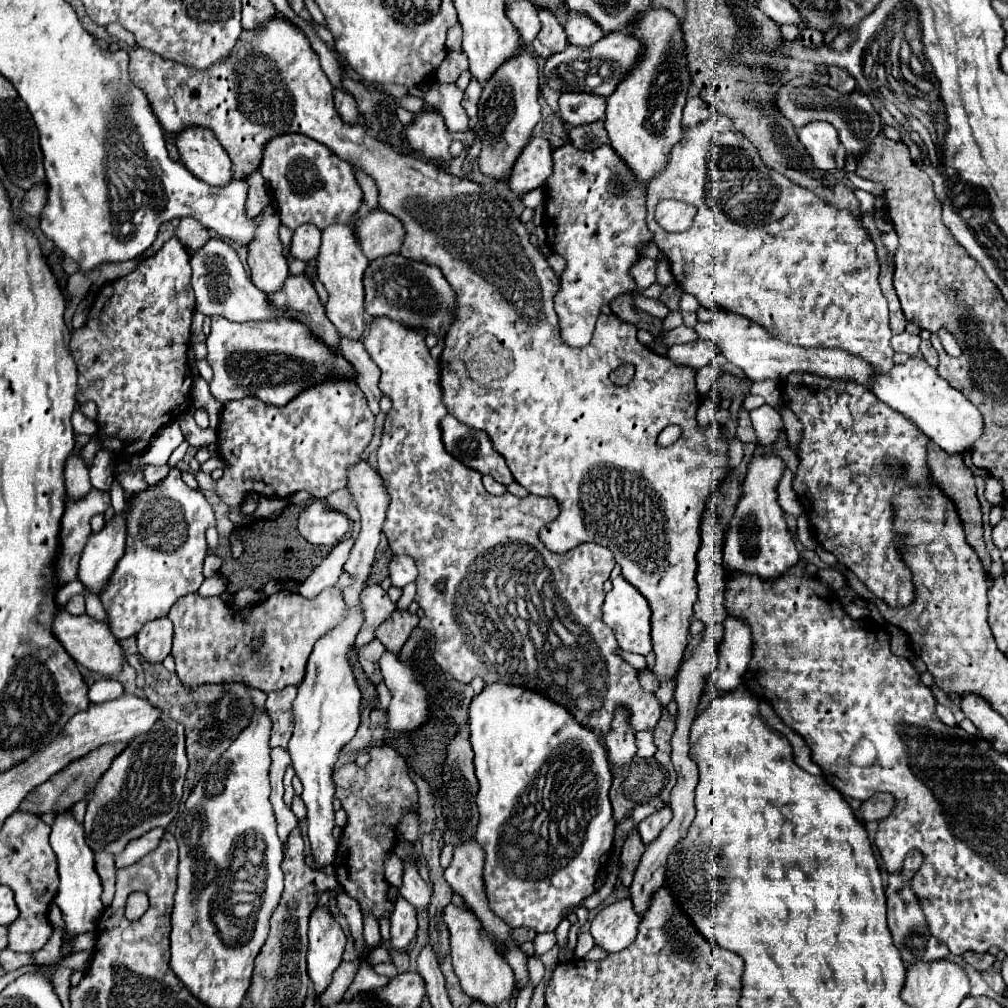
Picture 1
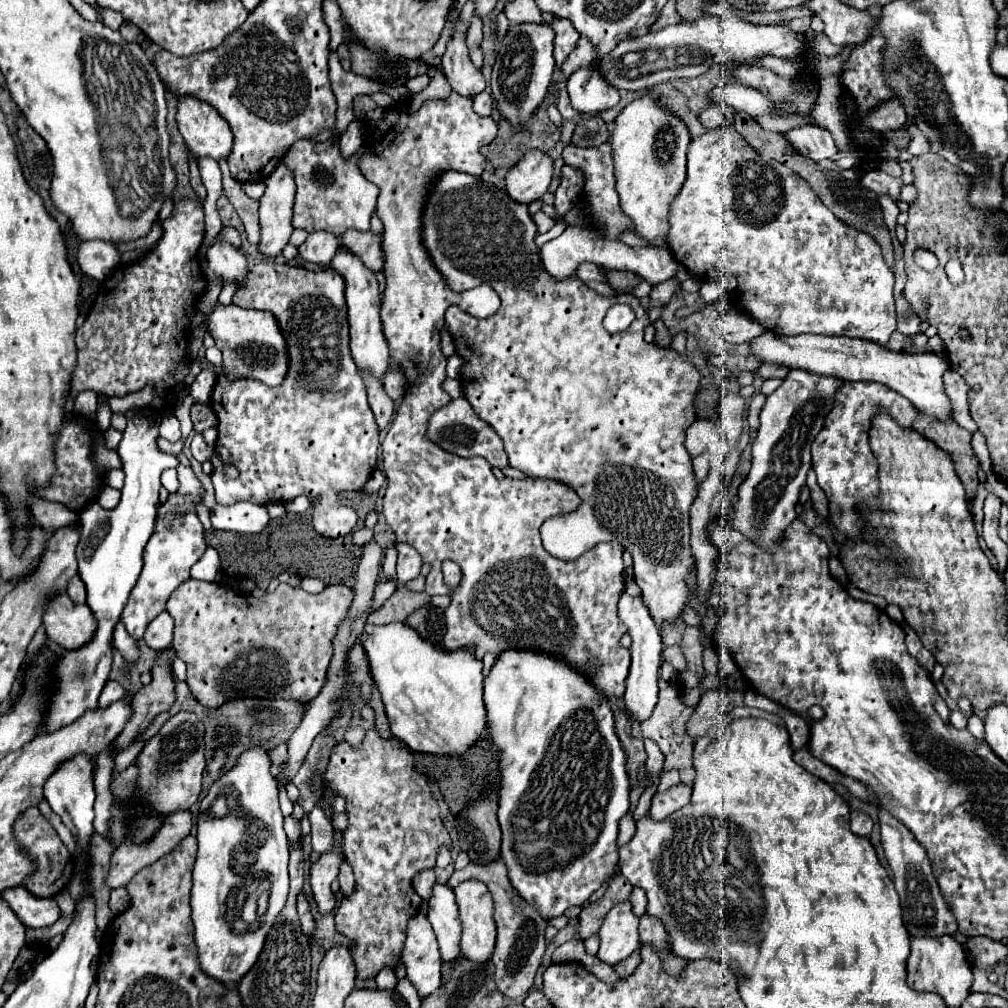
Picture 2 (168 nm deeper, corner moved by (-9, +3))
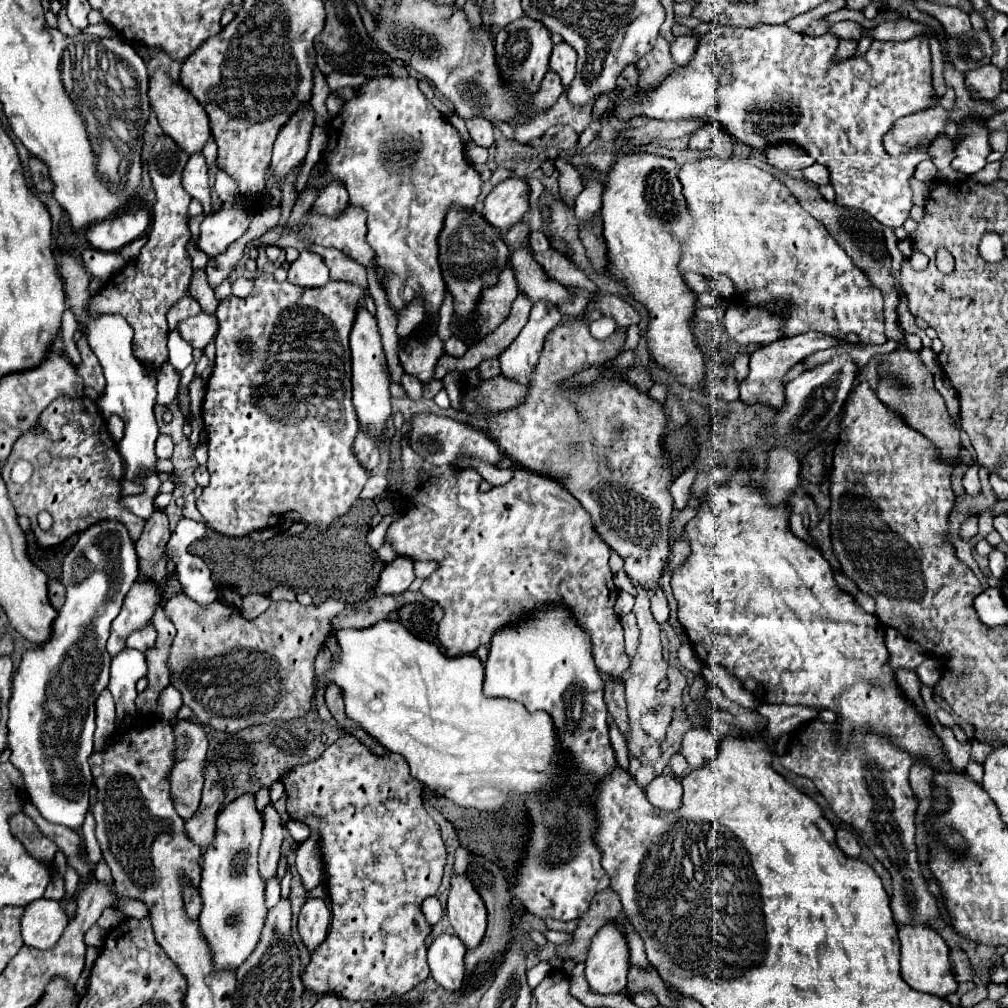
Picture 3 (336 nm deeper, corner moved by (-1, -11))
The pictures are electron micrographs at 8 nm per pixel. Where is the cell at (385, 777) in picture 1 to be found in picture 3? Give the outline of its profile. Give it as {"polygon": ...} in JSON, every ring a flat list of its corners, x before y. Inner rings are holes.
{"polygon":[[343,736,335,744,331,744,323,756,311,764,303,764,299,768,293,768,285,778,285,792,287,792,287,814,293,820,305,822,311,830,321,832,321,850,323,850,323,862,329,874,329,896,331,896,331,930,327,934,327,940,311,954,311,962,301,974,305,990,311,990,315,994,327,994,327,992,337,992,345,1000,371,1000,371,1002,387,1002,391,998,401,998,405,996,411,988,421,984,429,976,429,966,427,966,427,946,425,946,425,936,431,932,431,924,425,922,423,912,421,912,421,902,427,896,433,896,441,884,443,878,443,868,447,862,445,854,445,844,441,840,441,832,437,822,425,812,423,800,421,800,421,784,415,782,409,774,409,764,403,756,389,752,387,756,375,756,367,746,359,744,355,736]]}

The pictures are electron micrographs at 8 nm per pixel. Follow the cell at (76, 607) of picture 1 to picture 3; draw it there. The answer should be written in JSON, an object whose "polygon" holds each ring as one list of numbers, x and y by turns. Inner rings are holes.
{"polygon":[[49,580,49,600,53,608,61,608,63,600,65,600,65,586,61,584,61,580]]}

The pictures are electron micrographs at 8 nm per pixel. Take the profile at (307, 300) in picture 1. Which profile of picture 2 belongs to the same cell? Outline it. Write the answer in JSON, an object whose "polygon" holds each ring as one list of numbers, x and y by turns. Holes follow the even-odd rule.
{"polygon":[[261,260,261,262,257,262,255,266,249,268,247,280,233,294,233,304,241,306,241,308,267,310,267,312,271,312,275,316,275,320,277,320,277,324,281,328,281,334,285,338,289,370,287,370,287,376,285,376,281,386,267,386,267,384,263,384,259,380,227,380,225,376,217,378,217,384,215,384,211,400,209,400,209,406,213,408,213,412,215,412,217,420,219,420,219,424,217,424,219,438,217,438,217,444,215,444,215,452,217,452,217,458,221,460,221,464,223,466,235,466,239,470,239,476,233,480,233,478,229,478,225,474,223,468,215,468,213,474,211,474,213,488,215,488,215,498,223,506,231,506,231,504,237,504,237,502,253,502,253,504,265,506,265,504,285,504,285,502,291,502,297,496,307,496,313,502,313,526,315,526,315,530,319,534,327,536,327,538,345,536,345,534,349,534,353,530,353,526,357,522,357,514,355,514,353,508,341,504,337,494,341,490,361,490,363,488,363,484,371,478,371,474,373,474,373,470,377,466,377,448,379,448,379,430,375,426,375,416,371,414,371,408,369,408,369,402,367,402,367,392,365,392,365,384,363,384,361,372,355,366,353,356,349,352,349,324,347,324,347,304,345,304,345,280,333,268,319,270,319,272,307,272,307,270,297,268,293,264]]}

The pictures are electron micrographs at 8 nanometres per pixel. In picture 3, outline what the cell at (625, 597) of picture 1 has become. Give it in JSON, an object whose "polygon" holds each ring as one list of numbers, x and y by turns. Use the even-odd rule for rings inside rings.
{"polygon":[[623,592,619,598,617,598,617,604,615,604,615,612,619,614,619,616,625,616,627,612,631,612,633,610,633,602,635,598,631,596,631,594,627,594,627,592]]}

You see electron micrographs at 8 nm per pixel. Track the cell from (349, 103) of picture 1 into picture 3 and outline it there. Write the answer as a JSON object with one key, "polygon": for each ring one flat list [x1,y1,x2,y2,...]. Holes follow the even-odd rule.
{"polygon":[[329,180,327,186,319,190,319,198,315,200,315,208,327,216,339,214,347,204,349,204,347,190,337,180]]}

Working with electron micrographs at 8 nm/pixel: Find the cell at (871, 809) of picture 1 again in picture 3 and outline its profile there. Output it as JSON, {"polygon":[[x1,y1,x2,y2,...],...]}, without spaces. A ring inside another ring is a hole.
{"polygon":[[845,828,837,830,837,846,839,846,847,856,853,856,853,858,857,858,859,852,861,852,861,846,859,846,857,838,853,836,853,832,851,832,851,830,845,830]]}

